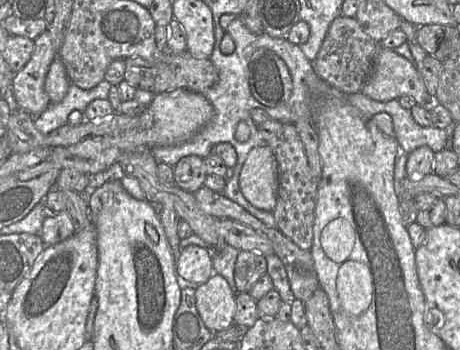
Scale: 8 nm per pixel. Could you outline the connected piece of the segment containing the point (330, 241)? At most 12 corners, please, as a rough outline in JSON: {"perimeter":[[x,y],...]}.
{"perimeter":[[336,218],[320,242],[328,258],[343,263],[353,250],[355,231]]}

